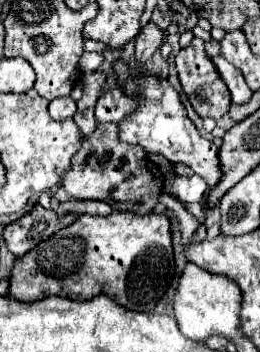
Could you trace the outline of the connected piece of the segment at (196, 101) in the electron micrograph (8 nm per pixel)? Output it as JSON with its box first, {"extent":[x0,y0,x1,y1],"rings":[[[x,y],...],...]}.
{"extent":[175,38,231,120],"rings":[[[193,38],[187,48],[181,48],[181,50],[177,52],[177,56],[175,56],[175,66],[177,66],[179,80],[181,80],[181,86],[183,86],[185,94],[187,94],[187,98],[189,98],[193,110],[195,110],[201,118],[219,120],[219,118],[223,118],[223,116],[229,112],[229,106],[231,106],[229,90],[227,90],[225,82],[221,80],[215,64],[213,64],[211,58],[207,56],[201,38]]]}

